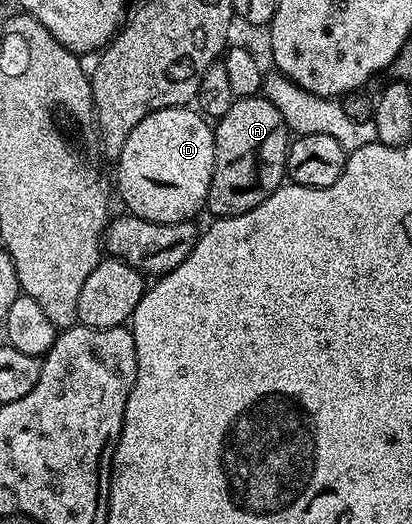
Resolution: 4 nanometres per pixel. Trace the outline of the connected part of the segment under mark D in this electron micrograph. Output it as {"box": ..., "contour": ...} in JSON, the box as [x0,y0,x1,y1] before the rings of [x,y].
{"box":[116,108,214,223],"contour":[[[193,108],[161,109],[155,113],[149,113],[147,117],[140,119],[140,123],[136,123],[136,127],[132,127],[128,139],[124,139],[124,147],[118,150],[116,154],[116,160],[118,160],[118,189],[116,185],[116,193],[117,196],[118,193],[122,196],[123,203],[130,208],[127,210],[133,216],[152,223],[180,223],[181,221],[188,221],[197,218],[197,213],[203,212],[206,204],[208,187],[212,183],[212,171],[214,170],[214,130],[211,122],[201,112],[195,111]]]}

